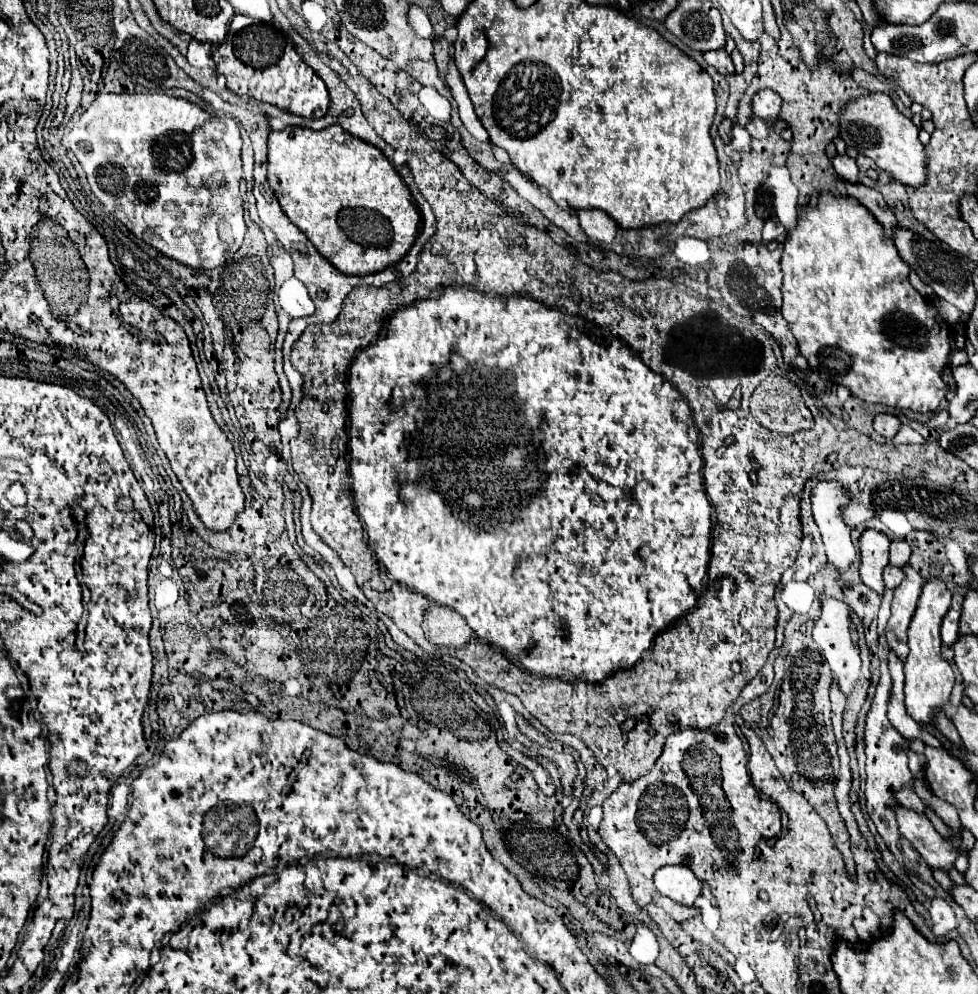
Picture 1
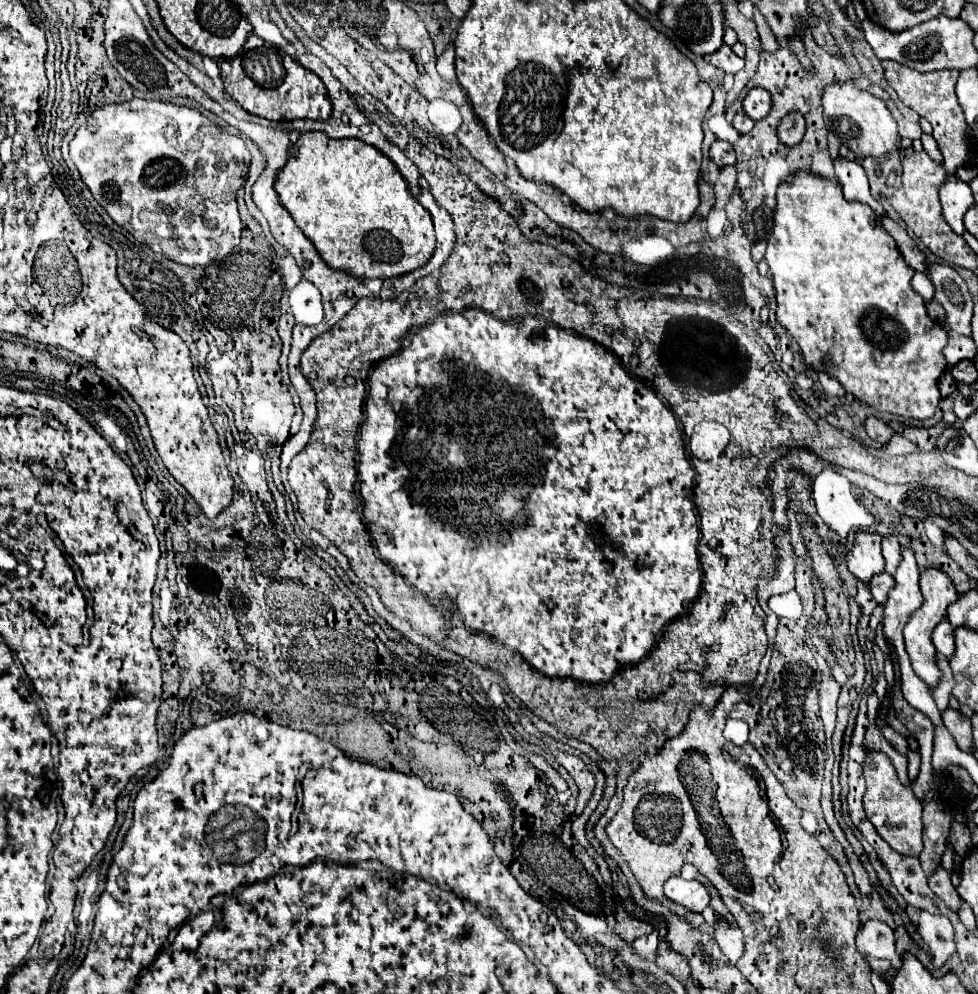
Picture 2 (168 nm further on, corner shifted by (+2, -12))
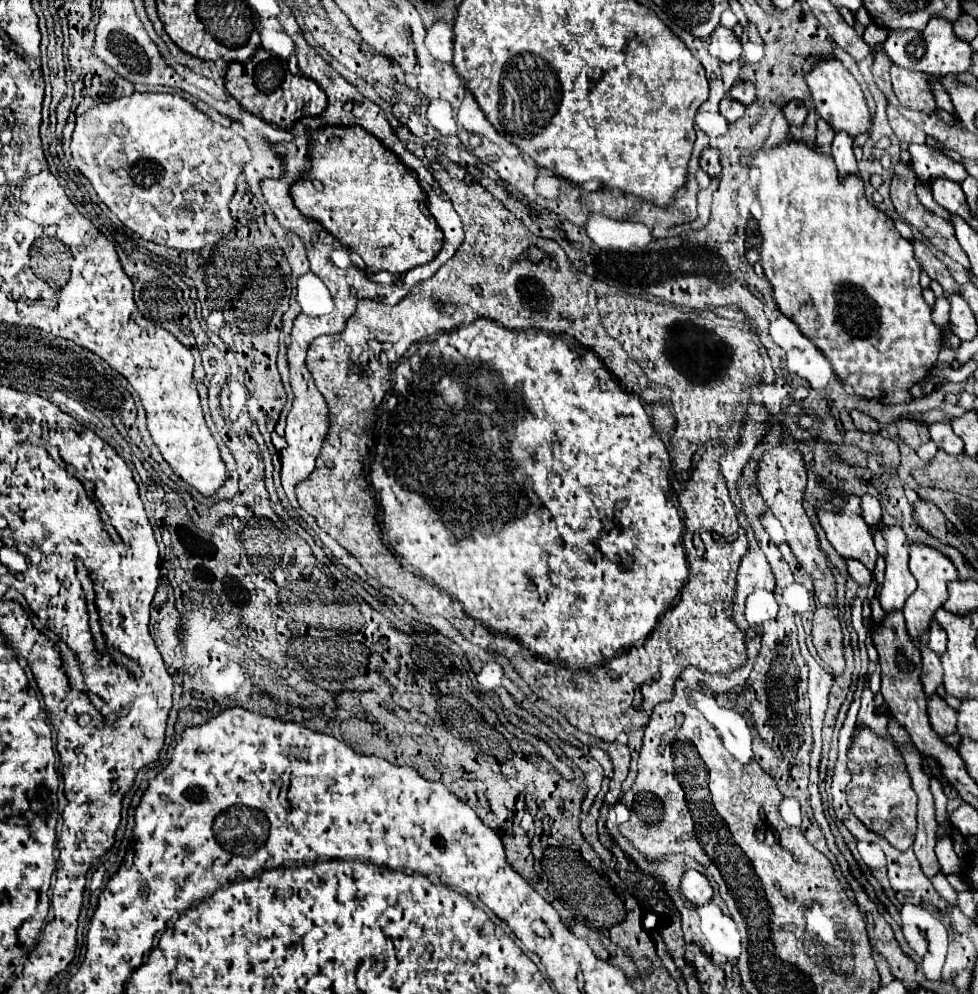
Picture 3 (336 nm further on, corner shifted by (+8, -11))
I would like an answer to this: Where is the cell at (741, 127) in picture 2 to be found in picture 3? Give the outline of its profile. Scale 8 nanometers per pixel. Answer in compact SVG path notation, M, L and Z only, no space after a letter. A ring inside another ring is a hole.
M724 96L722 102L720 102L720 114L722 114L728 122L734 122L734 120L738 120L738 118L744 114L744 106L742 106L738 100L734 100L734 98L730 98L730 96Z

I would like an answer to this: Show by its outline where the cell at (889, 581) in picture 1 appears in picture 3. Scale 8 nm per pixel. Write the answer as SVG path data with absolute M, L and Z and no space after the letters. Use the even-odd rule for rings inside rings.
M848 558L846 560L846 566L848 566L848 574L854 582L858 582L860 586L868 586L870 584L870 570L856 558Z

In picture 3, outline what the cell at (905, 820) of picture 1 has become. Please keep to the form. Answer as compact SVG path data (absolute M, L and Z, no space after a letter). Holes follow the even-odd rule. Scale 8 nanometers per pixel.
M868 726L854 730L852 738L854 742L848 748L848 770L852 774L852 780L846 786L848 806L868 830L884 836L894 848L908 850L914 842L916 808L914 788L906 772L906 762L892 742L884 740Z

